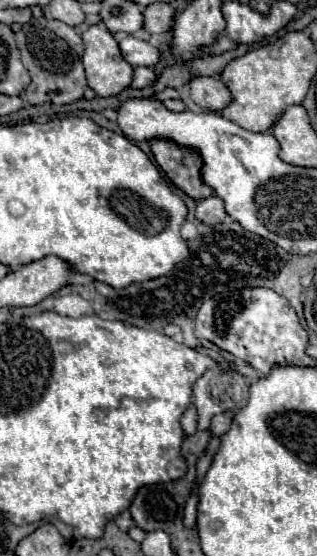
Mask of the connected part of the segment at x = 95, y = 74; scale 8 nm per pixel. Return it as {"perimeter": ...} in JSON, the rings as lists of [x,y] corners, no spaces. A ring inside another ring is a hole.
{"perimeter":[[[92,25],[82,33],[82,39],[84,39],[84,45],[86,45],[84,55],[82,55],[82,63],[84,63],[84,69],[86,69],[88,87],[94,89],[98,97],[112,97],[112,95],[122,93],[126,87],[130,87],[134,69],[122,59],[118,43],[110,35],[110,31],[106,31],[100,25]]]}

